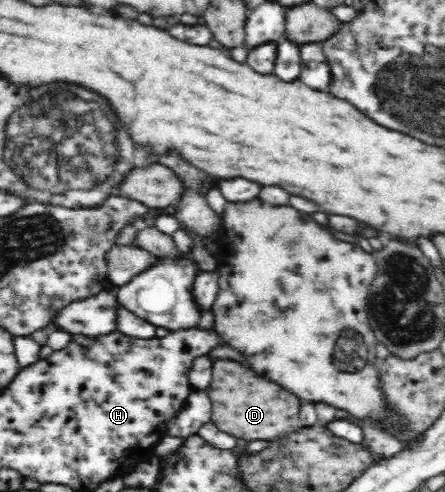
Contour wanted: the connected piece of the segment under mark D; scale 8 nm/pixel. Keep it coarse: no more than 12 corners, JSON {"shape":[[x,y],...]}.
{"shape":[[213,360],[212,423],[274,439],[300,401],[236,361]]}

